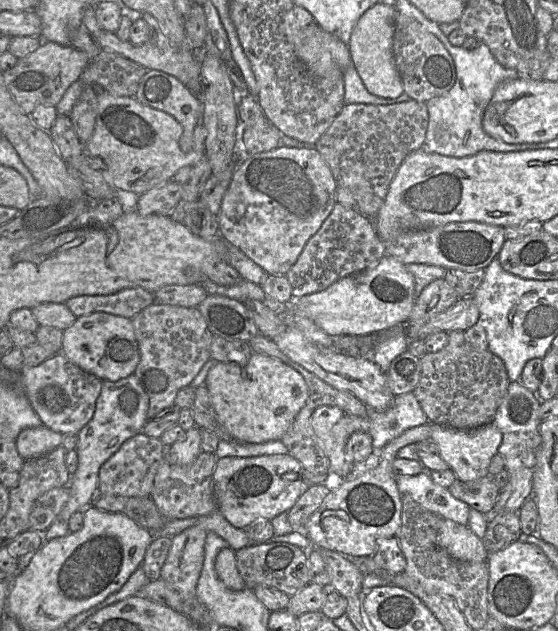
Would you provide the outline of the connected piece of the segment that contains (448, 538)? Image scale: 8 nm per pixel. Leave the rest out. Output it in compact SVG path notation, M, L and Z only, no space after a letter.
M442 518L437 530L438 544L454 559L467 562L487 562L489 553L482 539L468 525Z

